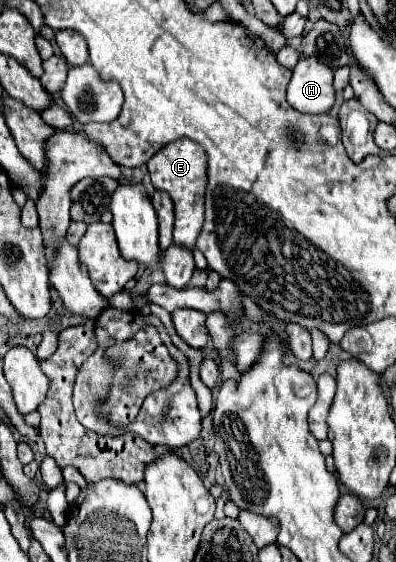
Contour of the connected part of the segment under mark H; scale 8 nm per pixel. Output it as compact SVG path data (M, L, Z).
M300 58L288 84L288 102L300 112L328 112L334 104L332 78L332 70L316 58Z

